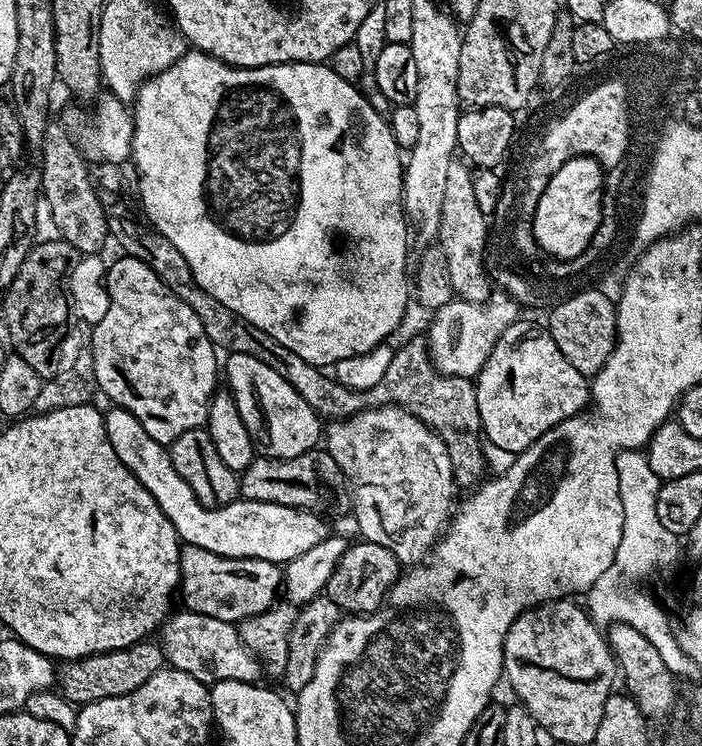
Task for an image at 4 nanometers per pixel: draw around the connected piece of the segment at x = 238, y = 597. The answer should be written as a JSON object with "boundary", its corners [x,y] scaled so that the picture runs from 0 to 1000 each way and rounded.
{"boundary":[[[262,729],[256,737],[256,786],[255,792],[262,794],[261,814],[271,820],[293,823],[299,828],[311,828],[316,834],[336,836],[343,831],[370,823],[386,810],[395,808],[402,794],[402,761],[385,751],[368,748],[328,748],[316,743],[305,743],[288,732]]]}

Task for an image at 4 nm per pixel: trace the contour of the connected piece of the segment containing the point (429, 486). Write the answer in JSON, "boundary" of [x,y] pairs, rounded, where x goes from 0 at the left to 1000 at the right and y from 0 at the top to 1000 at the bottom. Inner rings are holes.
{"boundary":[[[550,542],[544,547],[523,547],[483,566],[469,567],[464,574],[464,603],[470,614],[481,619],[481,630],[487,630],[499,665],[501,660],[501,670],[507,674],[501,686],[513,706],[511,717],[538,732],[550,732],[550,737],[556,737],[571,757],[593,759],[608,751],[647,681],[644,621],[638,601],[625,582],[607,572],[578,547]]]}

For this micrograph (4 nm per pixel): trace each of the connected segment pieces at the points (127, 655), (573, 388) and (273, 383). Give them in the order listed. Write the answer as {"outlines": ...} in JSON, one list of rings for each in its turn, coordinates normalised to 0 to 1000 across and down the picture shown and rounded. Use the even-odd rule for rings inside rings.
{"outlines":[[[[215,857],[201,858],[198,863],[174,871],[90,886],[83,895],[83,926],[104,946],[140,941],[145,936],[168,936],[168,930],[185,930],[185,925],[197,925],[208,909],[219,909],[222,899],[235,894],[235,890],[234,873],[226,862]]],[[[732,433],[714,448],[687,496],[675,505],[688,588],[728,609],[749,605],[761,591],[772,587],[772,582],[778,582],[778,576],[795,571],[795,566],[806,560],[828,556],[840,542],[839,505],[830,504],[818,496],[818,491],[812,491],[812,485],[806,485],[806,475],[795,469],[786,449],[778,442],[769,442],[745,450],[741,438],[739,433]]],[[[323,473],[316,483],[316,504],[325,508],[323,524],[329,525],[339,547],[339,555],[345,558],[345,566],[356,582],[363,605],[372,611],[389,611],[397,617],[407,614],[425,614],[425,609],[436,609],[452,599],[459,590],[459,563],[450,556],[443,544],[433,538],[430,531],[390,496],[387,491],[379,491],[379,485],[368,485],[356,475]]]]}

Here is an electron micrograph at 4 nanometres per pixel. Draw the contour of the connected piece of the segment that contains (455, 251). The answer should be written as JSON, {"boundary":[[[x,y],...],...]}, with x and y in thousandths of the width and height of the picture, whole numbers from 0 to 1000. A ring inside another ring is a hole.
{"boundary":[[[661,217],[644,218],[630,265],[624,330],[635,346],[635,363],[641,367],[645,398],[677,408],[688,408],[695,401],[697,397],[689,393],[689,381],[698,374],[698,359],[691,345],[697,302],[697,291],[687,287],[687,280],[681,276],[681,264],[675,261],[672,225]]]}

